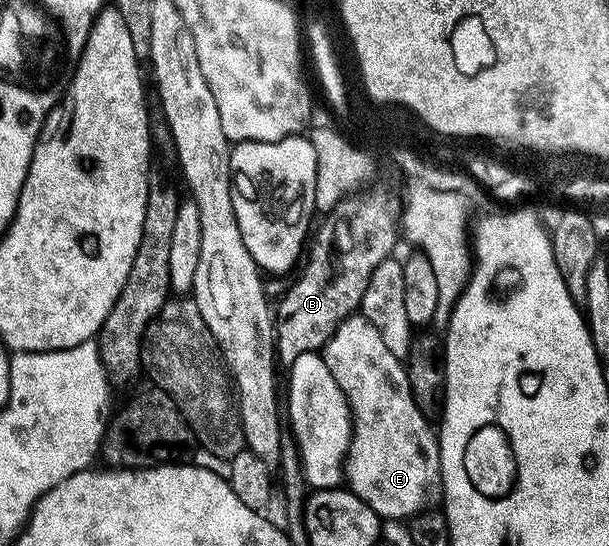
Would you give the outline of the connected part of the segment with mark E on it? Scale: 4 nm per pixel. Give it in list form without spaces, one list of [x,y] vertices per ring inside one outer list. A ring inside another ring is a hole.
[[[353,316],[345,320],[336,334],[322,351],[324,363],[330,368],[338,388],[347,396],[352,410],[352,443],[347,461],[343,465],[347,485],[353,494],[359,496],[381,520],[404,522],[429,509],[432,493],[442,486],[440,473],[440,440],[427,415],[419,410],[411,392],[410,380],[405,363],[382,340],[382,332],[374,328],[369,318]]]

